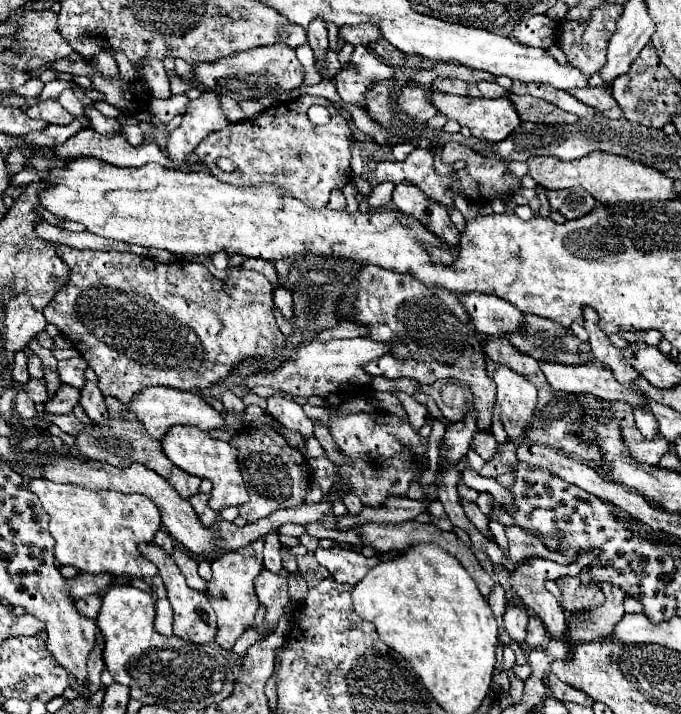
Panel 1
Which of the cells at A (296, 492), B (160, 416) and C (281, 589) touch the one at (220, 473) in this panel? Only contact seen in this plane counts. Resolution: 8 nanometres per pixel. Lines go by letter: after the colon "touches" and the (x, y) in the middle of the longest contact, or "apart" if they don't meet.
A: touches (240, 473)
B: touches (183, 424)
C: apart

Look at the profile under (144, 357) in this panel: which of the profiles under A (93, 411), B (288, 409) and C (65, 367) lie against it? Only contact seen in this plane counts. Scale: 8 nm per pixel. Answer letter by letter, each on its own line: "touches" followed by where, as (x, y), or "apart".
A: touches (100, 390)
B: apart
C: touches (84, 359)

